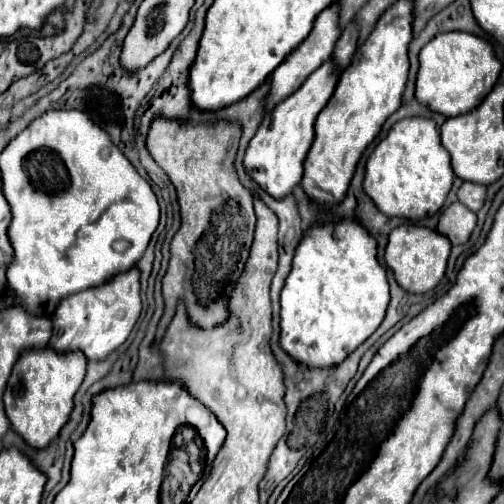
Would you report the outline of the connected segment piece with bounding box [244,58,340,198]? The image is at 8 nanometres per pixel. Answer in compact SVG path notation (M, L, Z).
M332 58L326 60L314 74L306 78L306 82L294 94L284 98L264 116L256 136L250 140L244 166L248 174L256 180L256 184L264 188L270 196L282 198L284 194L290 194L296 184L300 184L304 176L304 158L314 142L316 116L332 96L338 78L340 76L332 74Z

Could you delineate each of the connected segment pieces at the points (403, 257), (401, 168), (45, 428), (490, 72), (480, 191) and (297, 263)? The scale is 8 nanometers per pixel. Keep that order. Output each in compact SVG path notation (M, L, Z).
M402 224L390 232L388 246L386 246L386 264L392 268L396 282L412 294L424 294L432 290L444 276L448 256L450 256L450 242L444 238L444 234L424 228L424 226L414 226L414 224Z
M406 118L396 122L388 136L374 148L366 162L364 190L388 216L420 220L436 214L454 182L450 154L440 142L436 122L430 118Z
M50 346L22 350L4 392L4 408L12 430L30 446L44 448L68 422L74 408L72 398L86 374L86 362L84 354L56 354Z
M448 32L438 34L420 50L420 70L416 78L416 98L430 106L434 112L450 116L460 116L474 110L482 98L490 94L498 76L502 72L502 62L496 58L494 48L480 36L468 32Z
M464 182L458 190L458 200L468 206L472 212L478 212L484 204L486 198L486 186L474 184L474 182Z
M326 222L306 230L282 290L280 344L294 360L316 368L336 366L380 326L390 292L376 248L376 240L360 222Z

